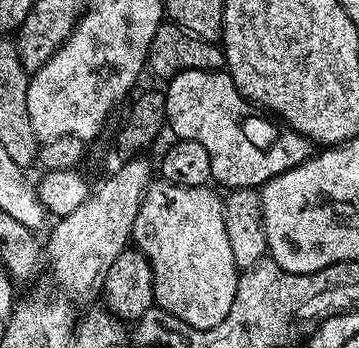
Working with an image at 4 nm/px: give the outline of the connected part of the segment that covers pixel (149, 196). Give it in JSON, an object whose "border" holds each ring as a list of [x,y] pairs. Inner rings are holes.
{"border":[[[153,181],[146,188],[135,217],[132,242],[149,259],[153,270],[153,302],[178,324],[206,331],[227,313],[235,301],[239,269],[227,241],[222,196],[204,187],[176,187]]]}

